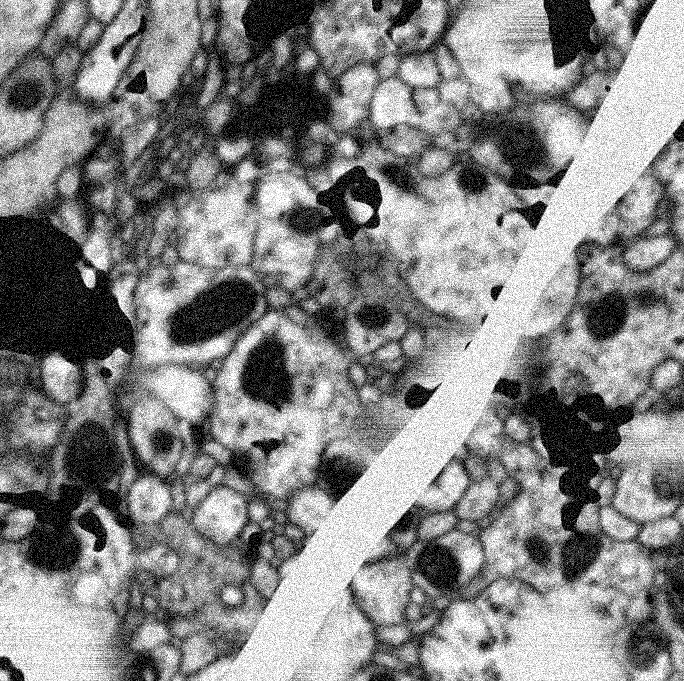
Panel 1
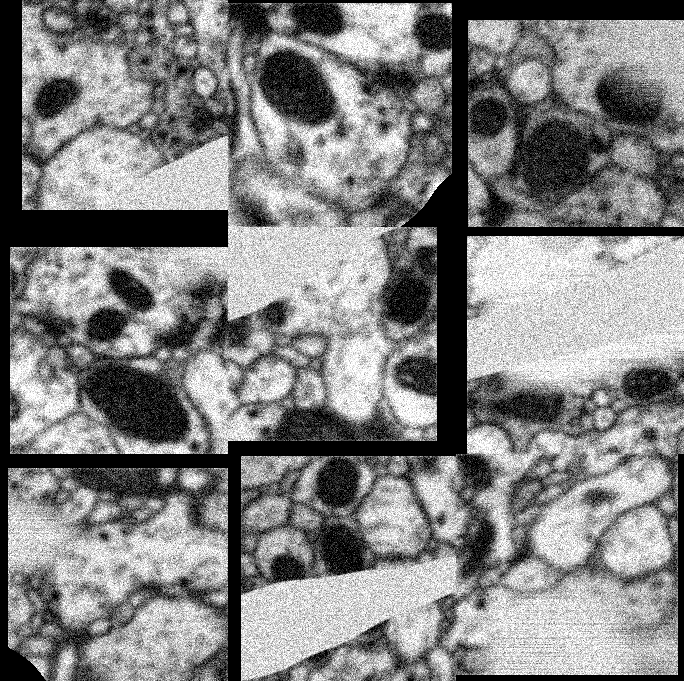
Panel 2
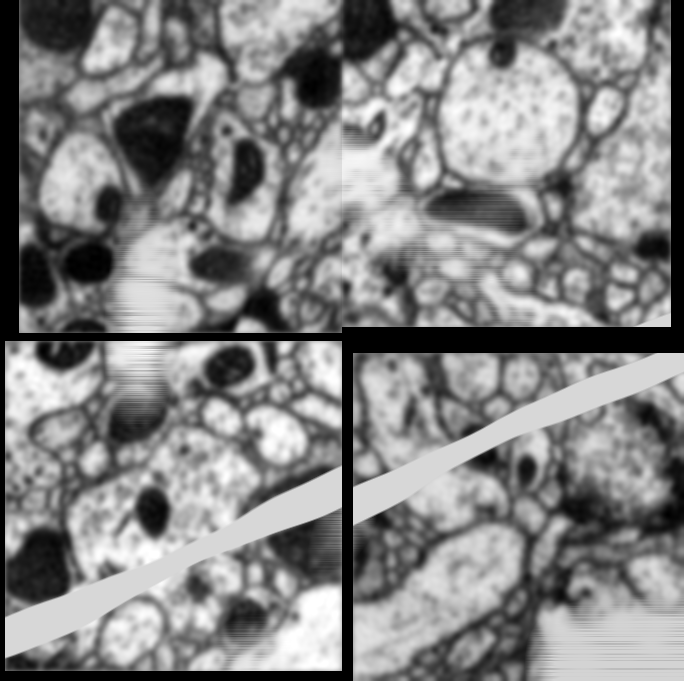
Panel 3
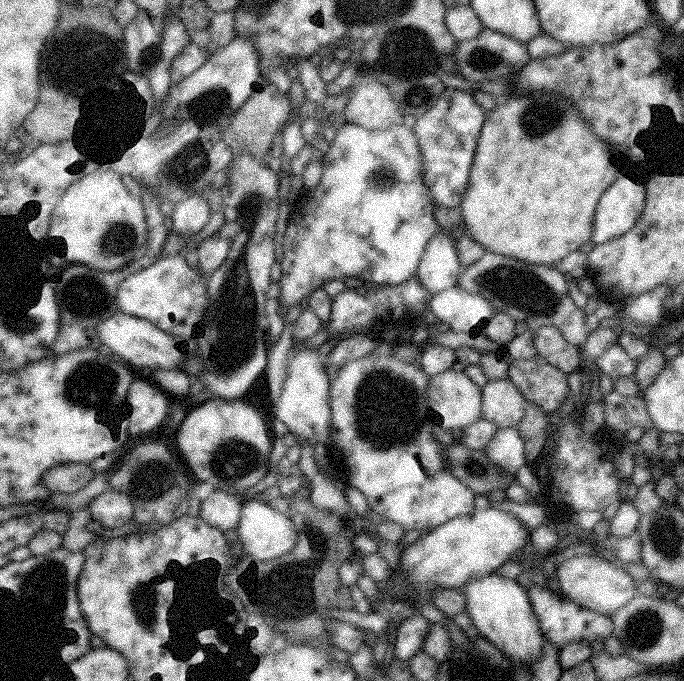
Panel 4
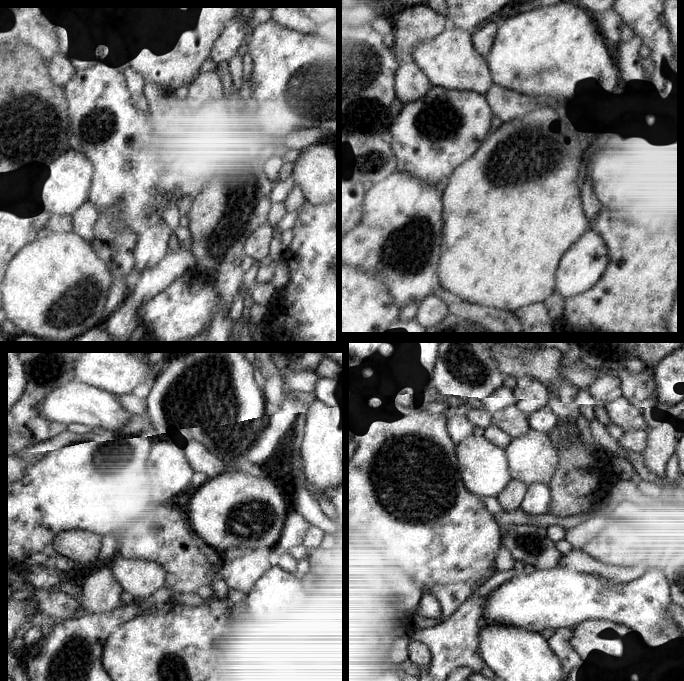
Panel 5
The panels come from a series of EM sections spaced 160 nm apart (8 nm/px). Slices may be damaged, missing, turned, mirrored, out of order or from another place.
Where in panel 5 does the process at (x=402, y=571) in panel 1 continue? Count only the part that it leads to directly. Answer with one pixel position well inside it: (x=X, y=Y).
(x=404, y=491)

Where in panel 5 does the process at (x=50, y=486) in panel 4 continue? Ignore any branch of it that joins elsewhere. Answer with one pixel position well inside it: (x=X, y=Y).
(x=85, y=547)

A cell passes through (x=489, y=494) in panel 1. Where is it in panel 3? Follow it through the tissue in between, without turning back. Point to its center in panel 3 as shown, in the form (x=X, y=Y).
(x=521, y=374)

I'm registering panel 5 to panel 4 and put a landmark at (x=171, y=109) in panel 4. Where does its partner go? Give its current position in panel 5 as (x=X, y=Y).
(x=121, y=173)

